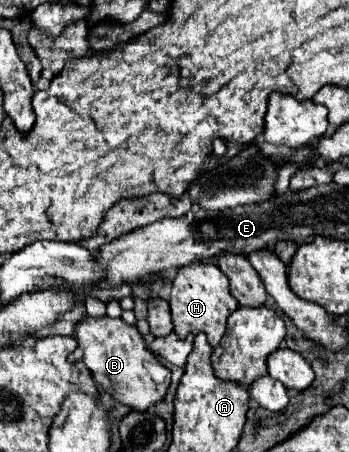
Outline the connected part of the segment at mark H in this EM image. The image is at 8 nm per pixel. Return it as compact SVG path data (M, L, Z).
M207 262L189 264L177 272L173 280L169 304L171 304L175 334L179 338L185 338L187 334L205 332L211 346L219 346L219 340L223 338L227 328L227 318L239 306L229 292L227 276L215 264L207 264Z

